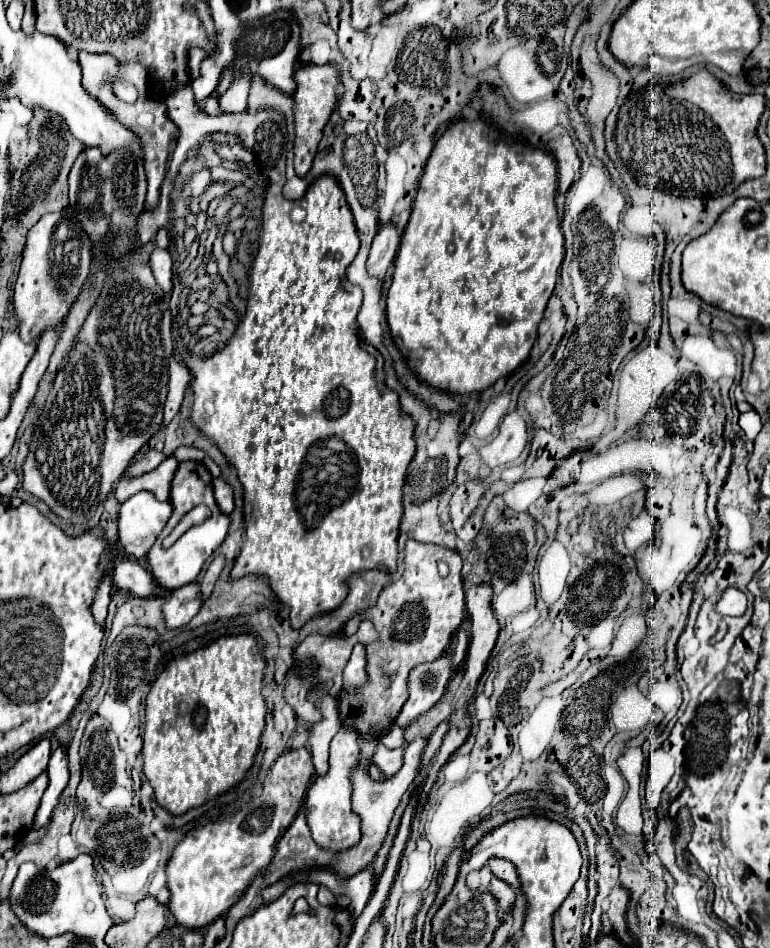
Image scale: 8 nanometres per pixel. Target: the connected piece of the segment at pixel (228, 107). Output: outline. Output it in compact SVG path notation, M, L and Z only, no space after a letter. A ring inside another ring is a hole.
M240 74L240 78L236 78L230 88L220 96L220 108L224 114L238 114L246 110L246 98L248 98L248 90L250 90L250 78L248 74Z

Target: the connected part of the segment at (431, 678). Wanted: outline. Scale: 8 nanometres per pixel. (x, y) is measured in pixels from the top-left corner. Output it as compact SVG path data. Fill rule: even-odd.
M458 630L454 652L444 652L434 662L424 662L410 670L408 676L410 698L402 706L398 718L400 728L406 728L420 714L426 714L444 696L452 672L462 664L466 656L466 648L468 648L468 634L466 630Z

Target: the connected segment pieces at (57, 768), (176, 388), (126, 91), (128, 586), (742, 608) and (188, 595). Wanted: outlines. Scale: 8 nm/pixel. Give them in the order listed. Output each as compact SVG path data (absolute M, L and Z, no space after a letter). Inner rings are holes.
M58 748L56 752L52 752L46 772L48 772L48 788L42 796L42 804L36 812L32 830L40 830L42 826L46 826L50 822L54 806L58 804L58 798L68 784L68 766L66 766L66 750L64 748Z
M172 358L170 360L170 392L168 392L168 398L166 398L166 404L164 404L164 420L162 420L164 426L168 426L168 422L180 410L180 404L182 404L186 386L190 384L190 378L192 376L190 376L188 368L182 366L178 358Z
M116 82L114 90L116 90L118 98L124 100L124 102L134 102L134 100L138 98L138 90L136 90L136 86L132 86L130 82Z
M124 560L112 570L112 586L138 598L148 598L160 592L156 580L152 580L150 570L136 560Z
M726 588L716 604L716 610L722 616L742 616L746 612L746 594L738 588Z
M196 582L170 592L162 606L166 628L172 630L186 626L198 614L200 606L202 606L202 598L200 598L200 586Z

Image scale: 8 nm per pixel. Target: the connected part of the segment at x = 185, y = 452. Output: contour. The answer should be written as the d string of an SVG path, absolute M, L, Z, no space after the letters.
M180 446L180 448L174 450L172 456L178 462L186 462L186 460L202 460L206 454L202 450L198 450L198 448L192 448L192 446Z

